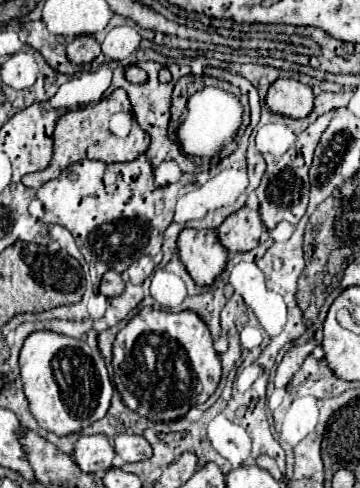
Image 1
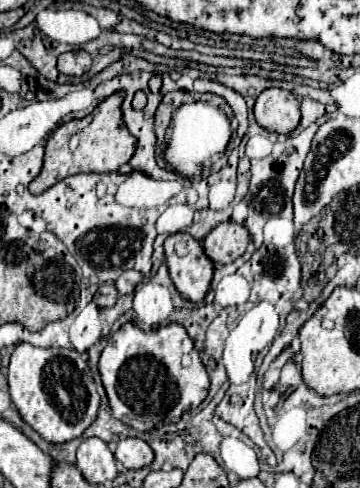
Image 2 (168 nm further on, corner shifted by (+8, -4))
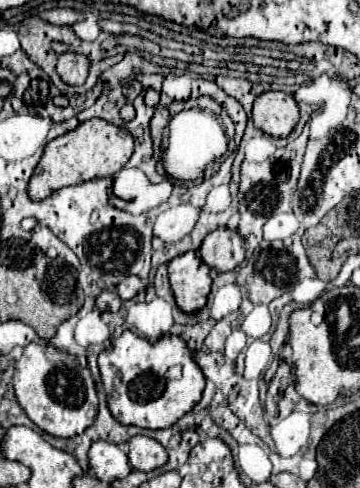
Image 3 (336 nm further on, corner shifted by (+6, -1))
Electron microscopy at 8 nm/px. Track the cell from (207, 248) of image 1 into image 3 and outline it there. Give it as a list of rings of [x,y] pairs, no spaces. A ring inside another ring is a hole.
[[[186,252],[168,264],[170,288],[178,308],[184,314],[194,314],[206,306],[210,294],[210,268],[196,252]]]

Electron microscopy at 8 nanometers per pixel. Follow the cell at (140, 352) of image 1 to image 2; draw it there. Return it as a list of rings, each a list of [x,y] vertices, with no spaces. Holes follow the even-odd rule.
[[[132,321],[124,323],[104,347],[98,369],[112,415],[138,431],[176,423],[188,409],[196,409],[206,399],[210,387],[194,341],[180,323],[168,323],[148,331]]]

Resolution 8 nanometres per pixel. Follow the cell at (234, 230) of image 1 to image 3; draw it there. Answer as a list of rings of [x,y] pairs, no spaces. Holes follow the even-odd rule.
[[[220,228],[204,238],[198,254],[208,268],[228,272],[244,262],[244,240],[236,230]]]

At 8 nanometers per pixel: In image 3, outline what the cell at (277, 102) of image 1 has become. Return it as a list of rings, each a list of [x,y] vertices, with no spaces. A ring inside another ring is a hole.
[[[264,92],[254,100],[252,120],[264,134],[286,138],[298,124],[298,104],[288,92]]]

